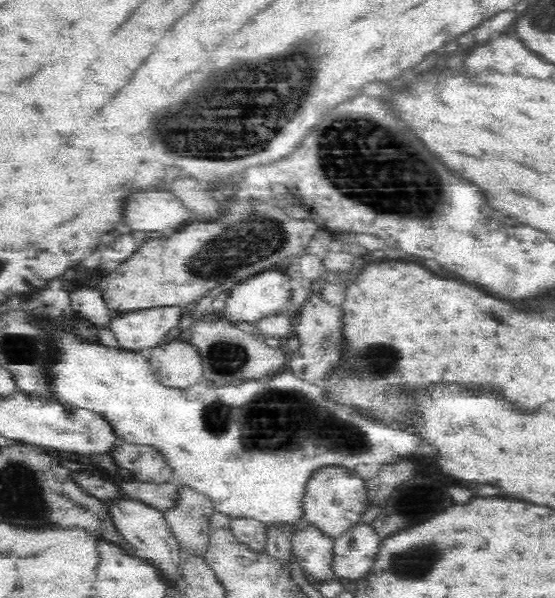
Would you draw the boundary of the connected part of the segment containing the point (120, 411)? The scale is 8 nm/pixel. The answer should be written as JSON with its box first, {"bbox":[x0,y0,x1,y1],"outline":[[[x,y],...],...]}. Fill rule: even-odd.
{"bbox":[53,337,426,524],"outline":[[[66,337],[61,342],[61,354],[63,354],[61,361],[53,368],[53,390],[55,390],[53,396],[55,396],[56,401],[64,406],[78,407],[79,409],[90,410],[100,415],[110,425],[112,433],[114,433],[114,436],[117,436],[118,440],[122,439],[127,443],[153,446],[164,457],[168,466],[172,467],[174,476],[171,480],[172,482],[182,486],[190,486],[191,489],[197,490],[202,494],[207,494],[212,499],[216,511],[228,514],[231,517],[256,518],[260,522],[267,524],[294,522],[296,518],[301,518],[302,516],[300,498],[304,494],[306,480],[320,466],[340,465],[354,470],[358,464],[388,462],[388,460],[393,460],[394,456],[414,454],[414,452],[420,452],[420,448],[426,446],[424,438],[414,434],[414,432],[410,432],[410,430],[394,430],[394,427],[390,427],[390,425],[370,421],[370,419],[366,419],[366,417],[362,417],[358,413],[342,407],[342,405],[328,403],[322,397],[322,388],[292,376],[288,368],[285,368],[276,378],[272,378],[268,382],[266,380],[250,380],[240,385],[223,386],[216,386],[215,384],[205,385],[204,382],[200,382],[188,388],[173,389],[157,382],[157,379],[150,370],[146,357],[139,351],[117,350],[114,347],[90,345],[90,343],[84,345],[80,341],[76,341],[76,339]]]}

